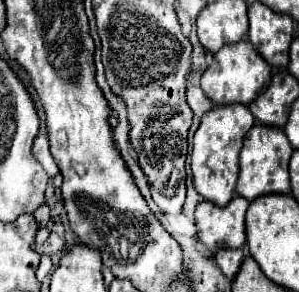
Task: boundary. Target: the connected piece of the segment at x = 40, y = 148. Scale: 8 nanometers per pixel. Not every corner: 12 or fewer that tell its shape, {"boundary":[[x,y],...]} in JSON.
{"boundary":[[47,134],[35,138],[35,158],[43,164],[49,178],[59,172]]}

